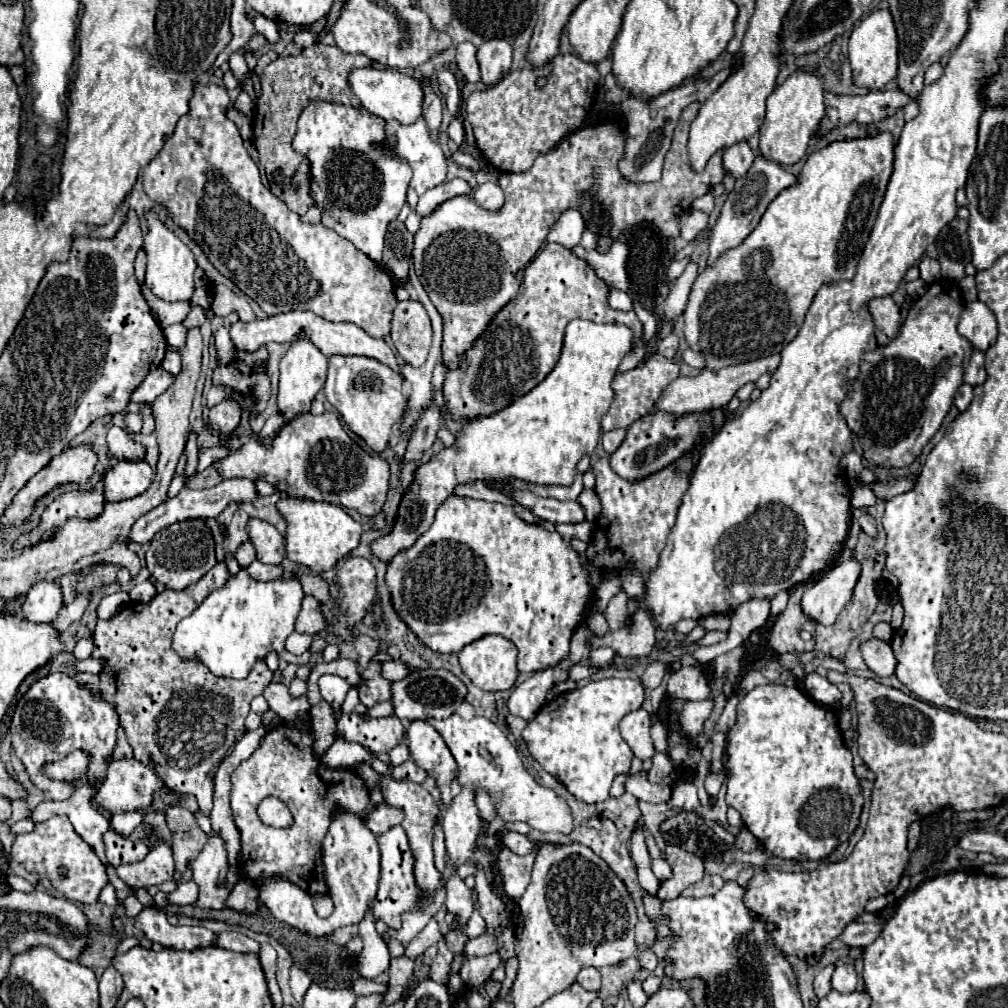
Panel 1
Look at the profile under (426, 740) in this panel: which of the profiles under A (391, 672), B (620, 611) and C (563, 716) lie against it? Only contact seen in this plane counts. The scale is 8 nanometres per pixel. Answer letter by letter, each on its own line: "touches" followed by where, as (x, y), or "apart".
A: apart
B: apart
C: apart

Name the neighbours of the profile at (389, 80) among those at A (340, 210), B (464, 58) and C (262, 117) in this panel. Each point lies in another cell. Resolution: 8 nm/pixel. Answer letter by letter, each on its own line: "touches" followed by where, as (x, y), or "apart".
A: touches (372, 113)
B: apart
C: touches (349, 82)

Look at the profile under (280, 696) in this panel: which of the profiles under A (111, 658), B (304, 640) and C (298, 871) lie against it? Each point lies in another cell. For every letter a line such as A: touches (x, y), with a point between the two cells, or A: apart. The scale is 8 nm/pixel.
A: touches (267, 686)
B: apart
C: touches (294, 722)

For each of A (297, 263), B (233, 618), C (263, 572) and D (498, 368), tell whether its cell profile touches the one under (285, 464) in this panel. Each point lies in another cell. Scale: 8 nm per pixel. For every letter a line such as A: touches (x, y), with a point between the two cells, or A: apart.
A: apart
B: apart
C: apart
D: apart

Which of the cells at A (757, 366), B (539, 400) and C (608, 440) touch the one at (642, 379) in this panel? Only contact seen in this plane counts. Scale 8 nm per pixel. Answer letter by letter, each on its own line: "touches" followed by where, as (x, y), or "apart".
A: touches (664, 391)
B: touches (611, 403)
C: touches (614, 429)

